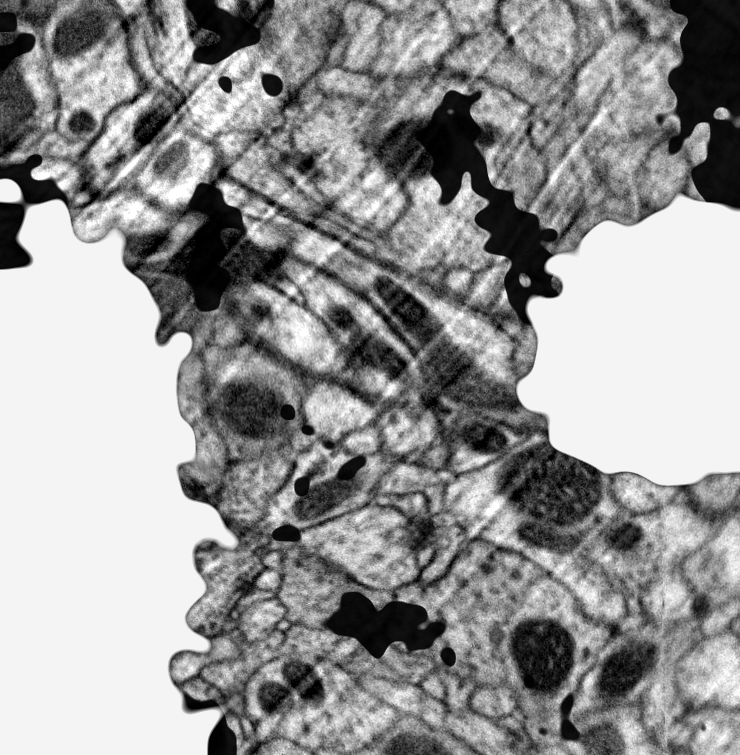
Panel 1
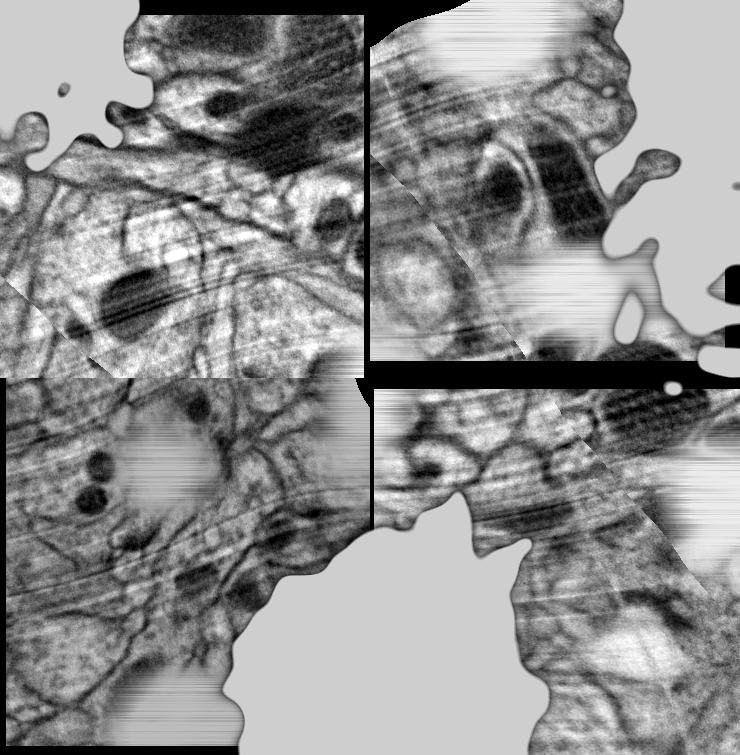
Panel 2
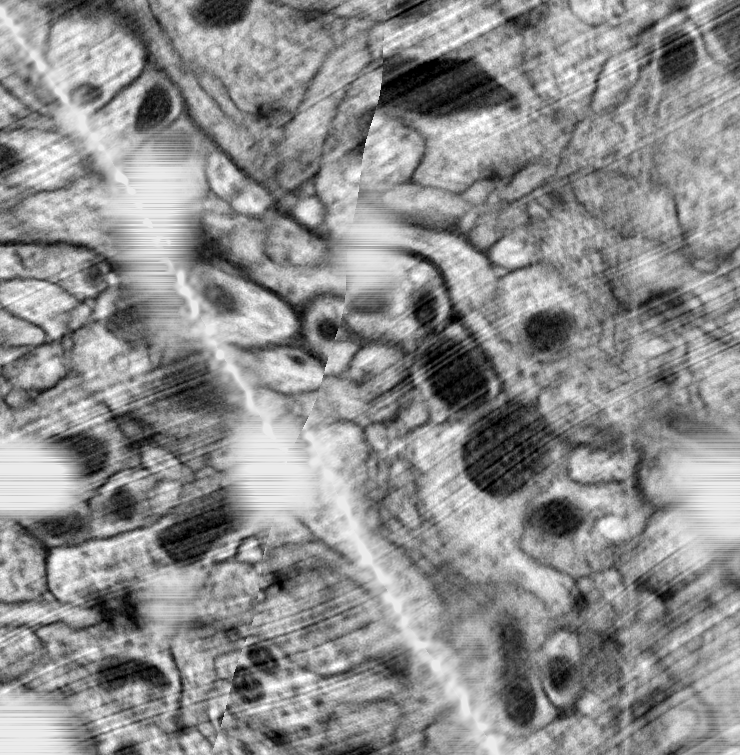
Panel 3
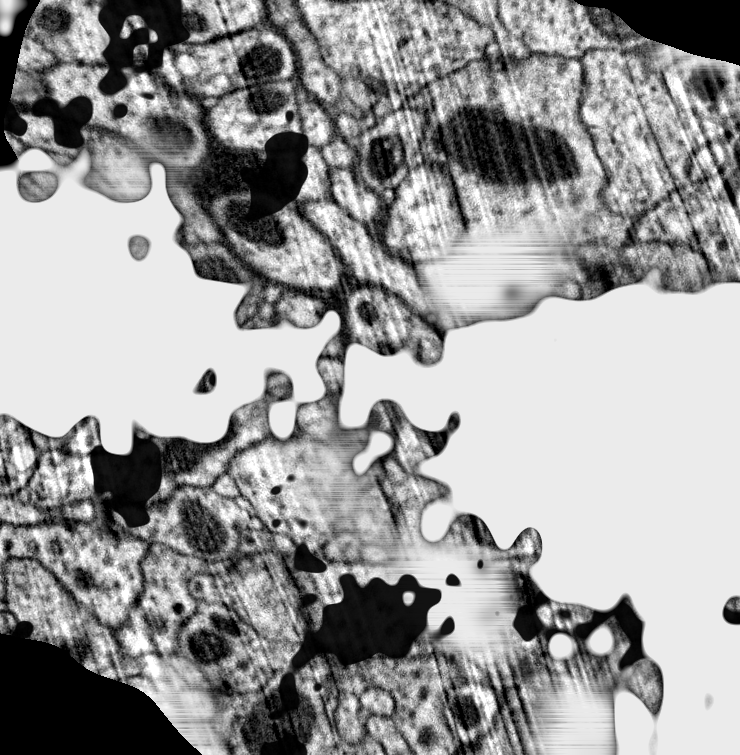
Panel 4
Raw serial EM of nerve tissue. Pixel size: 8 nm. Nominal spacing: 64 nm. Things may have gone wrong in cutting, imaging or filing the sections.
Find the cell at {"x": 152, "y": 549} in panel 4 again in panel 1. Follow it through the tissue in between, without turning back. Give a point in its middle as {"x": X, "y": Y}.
{"x": 229, "y": 677}

